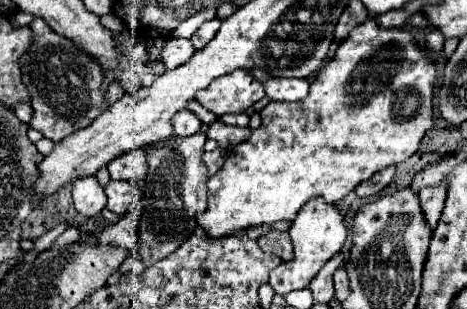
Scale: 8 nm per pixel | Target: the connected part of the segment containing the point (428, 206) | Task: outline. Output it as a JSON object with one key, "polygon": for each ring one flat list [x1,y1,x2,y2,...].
{"polygon":[[440,182,438,186,420,190,418,198,420,198,422,212,424,212,424,220,426,220,428,228,434,230,434,226,438,224,438,218,442,214,442,206,444,206,444,198,446,198,446,184]]}

